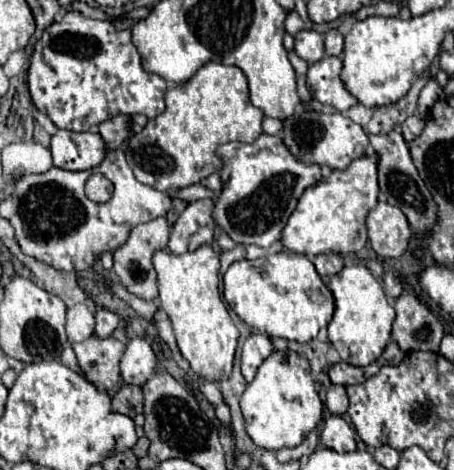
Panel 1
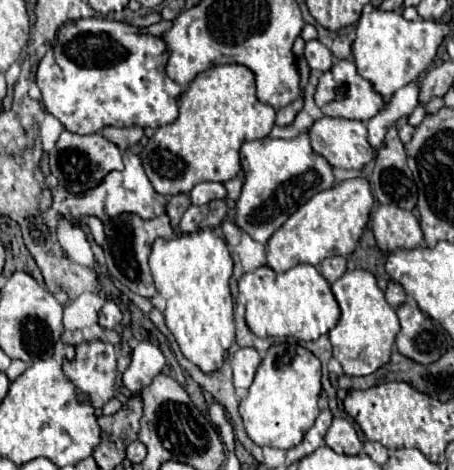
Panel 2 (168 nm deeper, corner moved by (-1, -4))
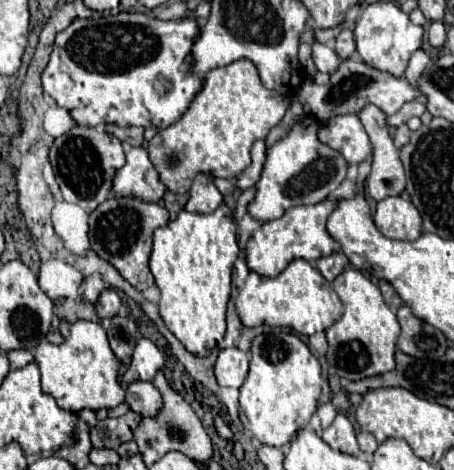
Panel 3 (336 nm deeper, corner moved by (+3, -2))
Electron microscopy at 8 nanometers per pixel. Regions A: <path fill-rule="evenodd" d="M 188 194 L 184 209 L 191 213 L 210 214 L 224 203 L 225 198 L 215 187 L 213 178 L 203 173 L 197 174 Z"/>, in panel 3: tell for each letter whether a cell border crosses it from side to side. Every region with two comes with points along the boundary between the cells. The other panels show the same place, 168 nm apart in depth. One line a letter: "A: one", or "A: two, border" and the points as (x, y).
A: one

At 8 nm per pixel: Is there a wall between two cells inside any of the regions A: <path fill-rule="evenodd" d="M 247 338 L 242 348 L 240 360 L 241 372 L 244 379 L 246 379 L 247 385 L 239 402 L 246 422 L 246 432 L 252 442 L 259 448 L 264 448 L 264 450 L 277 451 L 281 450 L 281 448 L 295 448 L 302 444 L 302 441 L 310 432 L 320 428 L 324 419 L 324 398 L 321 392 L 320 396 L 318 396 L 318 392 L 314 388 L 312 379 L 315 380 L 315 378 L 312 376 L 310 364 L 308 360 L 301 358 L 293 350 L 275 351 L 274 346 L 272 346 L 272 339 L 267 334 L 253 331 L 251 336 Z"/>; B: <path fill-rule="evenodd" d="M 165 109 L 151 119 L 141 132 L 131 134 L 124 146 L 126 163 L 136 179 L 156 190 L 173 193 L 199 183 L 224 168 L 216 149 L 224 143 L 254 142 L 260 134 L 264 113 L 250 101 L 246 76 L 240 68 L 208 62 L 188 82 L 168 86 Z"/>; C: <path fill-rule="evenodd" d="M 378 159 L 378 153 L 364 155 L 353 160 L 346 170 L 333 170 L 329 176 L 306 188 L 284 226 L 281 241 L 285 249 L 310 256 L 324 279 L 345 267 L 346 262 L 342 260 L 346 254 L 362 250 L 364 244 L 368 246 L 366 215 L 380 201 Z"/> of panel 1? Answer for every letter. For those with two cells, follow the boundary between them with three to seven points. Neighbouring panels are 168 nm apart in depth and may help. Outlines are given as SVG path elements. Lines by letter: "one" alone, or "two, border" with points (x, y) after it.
A: two, border (275, 351), (257, 368), (255, 375), (247, 383)
B: one
C: two, border (344, 256), (328, 251), (316, 254), (312, 258)

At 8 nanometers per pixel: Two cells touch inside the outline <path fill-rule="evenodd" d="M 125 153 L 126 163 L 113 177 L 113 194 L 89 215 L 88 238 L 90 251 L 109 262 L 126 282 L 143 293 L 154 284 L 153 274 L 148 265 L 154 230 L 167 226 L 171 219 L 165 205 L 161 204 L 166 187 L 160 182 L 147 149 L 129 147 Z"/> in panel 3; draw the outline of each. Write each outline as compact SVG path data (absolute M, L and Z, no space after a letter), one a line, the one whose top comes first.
M129 147L125 150L126 163L113 177L112 193L120 197L134 197L148 203L161 203L165 185L149 158L147 149Z
M112 194L89 215L90 251L109 262L126 282L143 293L154 284L153 274L148 265L154 230L167 226L169 221L169 211L165 209L164 204L148 203L139 198Z

